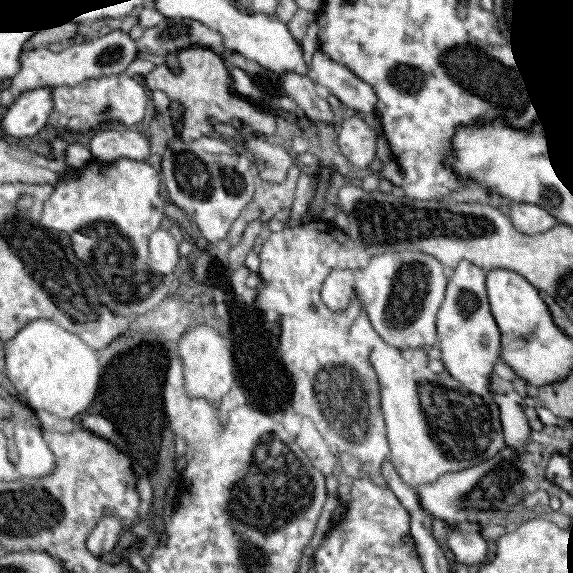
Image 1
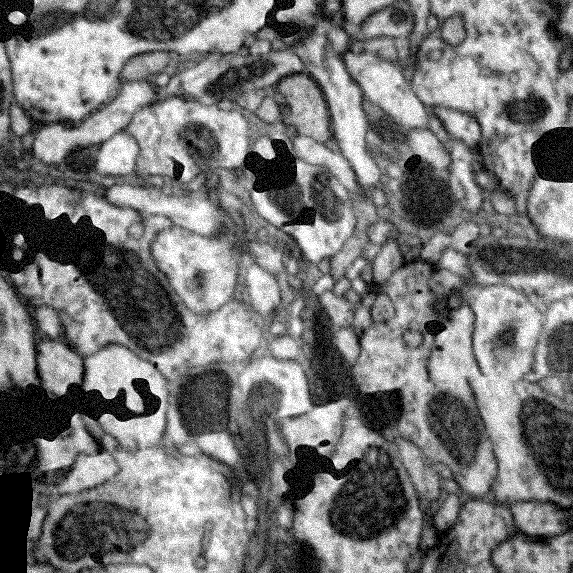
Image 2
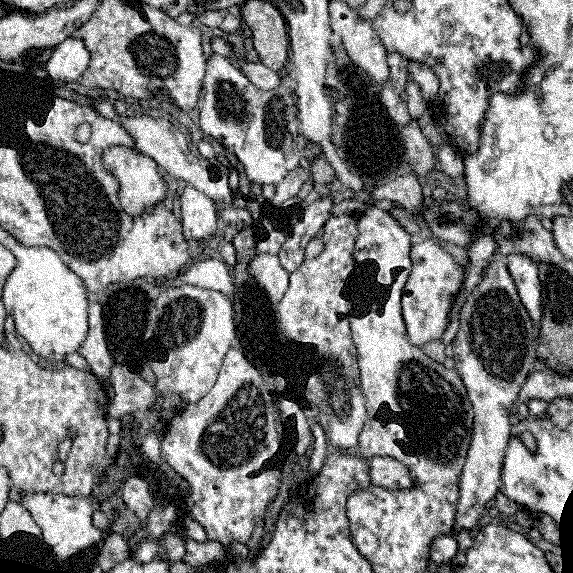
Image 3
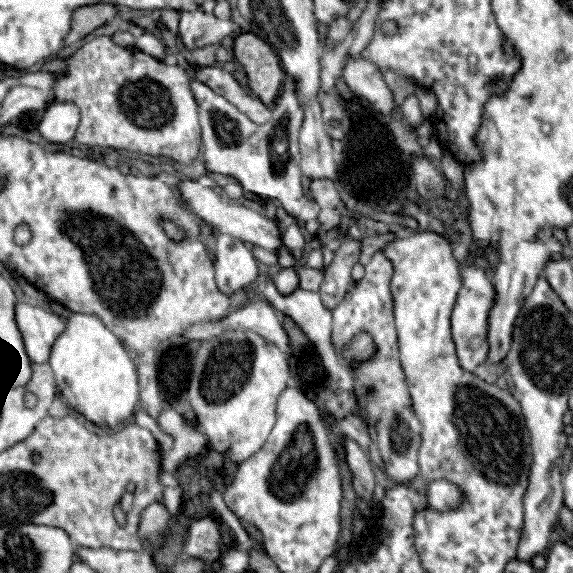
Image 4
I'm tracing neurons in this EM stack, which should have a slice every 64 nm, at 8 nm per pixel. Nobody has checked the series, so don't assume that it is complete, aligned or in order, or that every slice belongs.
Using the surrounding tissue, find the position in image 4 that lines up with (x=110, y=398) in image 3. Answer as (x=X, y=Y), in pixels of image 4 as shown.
(x=167, y=450)

